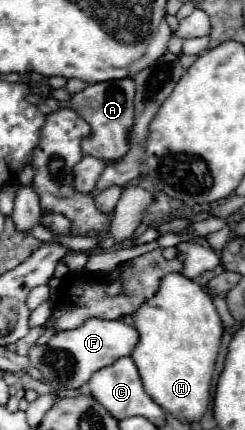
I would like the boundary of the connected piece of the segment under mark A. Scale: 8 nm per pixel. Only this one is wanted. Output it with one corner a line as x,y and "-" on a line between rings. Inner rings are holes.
120,79
114,83
94,83
70,99
70,107
90,125
90,135
82,139
82,153
102,159
106,163
118,163
130,149
130,129
134,127
134,81

